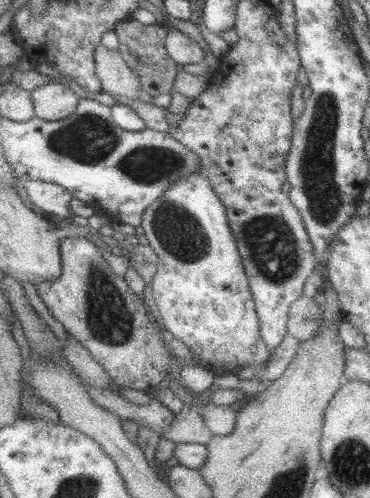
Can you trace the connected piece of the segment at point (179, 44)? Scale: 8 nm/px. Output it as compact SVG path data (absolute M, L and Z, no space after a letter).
M169 27L168 34L165 36L167 55L175 61L177 65L203 63L205 53L200 43L185 35L182 31Z

